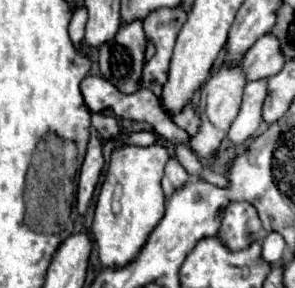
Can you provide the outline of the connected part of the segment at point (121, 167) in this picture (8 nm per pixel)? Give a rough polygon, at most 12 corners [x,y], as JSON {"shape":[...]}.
{"shape":[[160,144],[112,151],[92,223],[104,267],[162,219]]}

